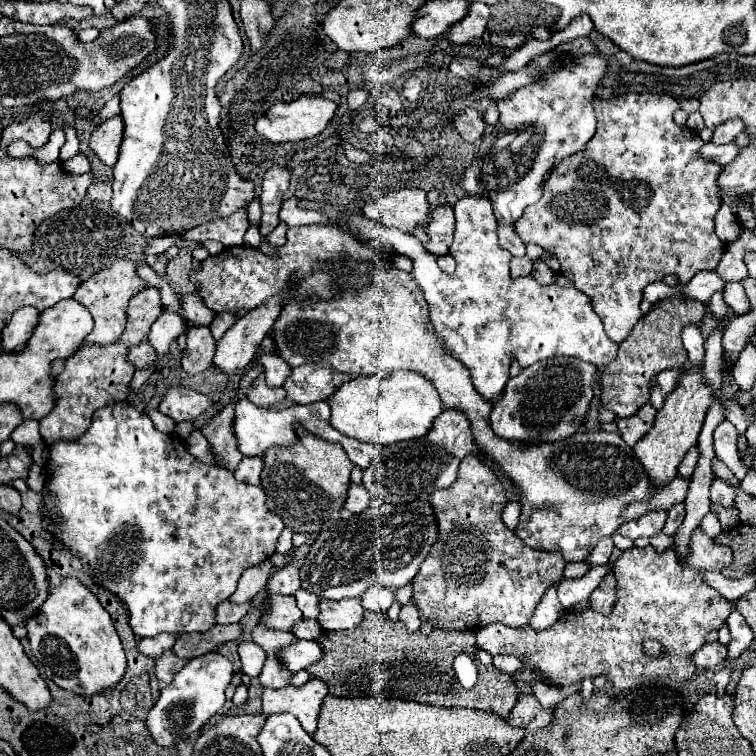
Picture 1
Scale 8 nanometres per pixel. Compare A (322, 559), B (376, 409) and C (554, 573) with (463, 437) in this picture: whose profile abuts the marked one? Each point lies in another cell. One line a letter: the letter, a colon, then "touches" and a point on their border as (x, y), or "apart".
A: touches (401, 502)
B: touches (413, 438)
C: touches (455, 480)

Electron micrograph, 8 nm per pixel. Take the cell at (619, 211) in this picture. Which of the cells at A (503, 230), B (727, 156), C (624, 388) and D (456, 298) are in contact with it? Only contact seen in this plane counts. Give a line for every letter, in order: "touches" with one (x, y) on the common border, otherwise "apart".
A: touches (515, 232)
B: touches (710, 159)
C: touches (631, 330)
D: touches (592, 306)

